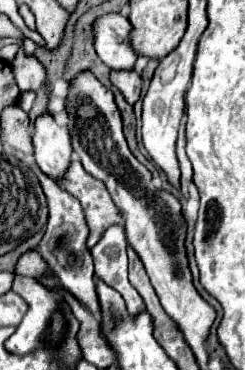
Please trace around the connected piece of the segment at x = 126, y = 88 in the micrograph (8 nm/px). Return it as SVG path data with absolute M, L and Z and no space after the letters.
M112 72L110 82L122 92L124 100L130 106L136 104L136 100L140 98L140 88L142 88L142 78L138 72Z

